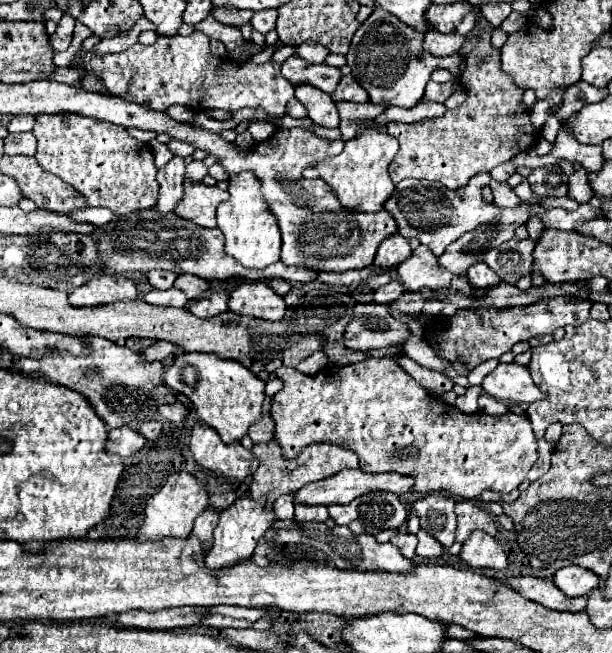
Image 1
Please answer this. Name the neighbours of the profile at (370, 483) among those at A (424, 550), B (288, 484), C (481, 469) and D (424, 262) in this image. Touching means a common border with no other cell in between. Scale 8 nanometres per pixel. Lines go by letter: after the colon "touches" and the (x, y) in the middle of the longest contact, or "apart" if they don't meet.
A: apart
B: touches (325, 478)
C: touches (391, 471)
D: apart

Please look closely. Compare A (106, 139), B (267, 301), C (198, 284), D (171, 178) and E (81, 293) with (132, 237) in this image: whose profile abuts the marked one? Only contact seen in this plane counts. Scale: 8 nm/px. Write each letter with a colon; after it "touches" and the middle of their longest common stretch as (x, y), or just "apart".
A: touches (134, 210)
B: touches (259, 279)
C: touches (197, 276)
D: touches (162, 213)
E: touches (118, 273)

